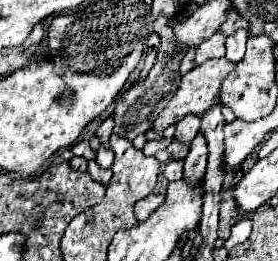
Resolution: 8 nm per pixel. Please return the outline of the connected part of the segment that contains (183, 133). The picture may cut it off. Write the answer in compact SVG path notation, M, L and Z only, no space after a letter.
M196 114L184 116L182 120L176 122L174 140L178 140L178 142L188 142L188 140L192 140L192 136L196 136L198 130L200 130L200 116L196 116Z

